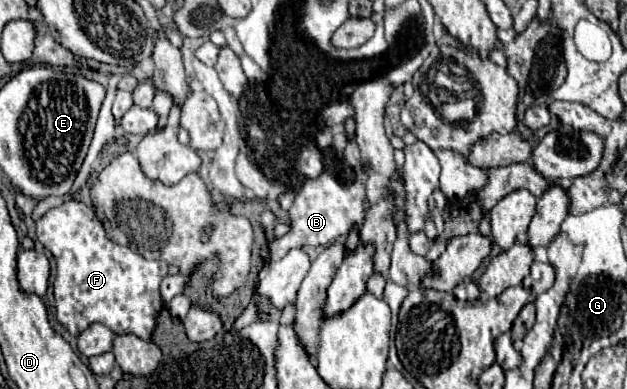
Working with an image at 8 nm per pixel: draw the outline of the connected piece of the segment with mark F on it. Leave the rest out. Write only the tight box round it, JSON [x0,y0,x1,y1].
[37,200,167,340]

